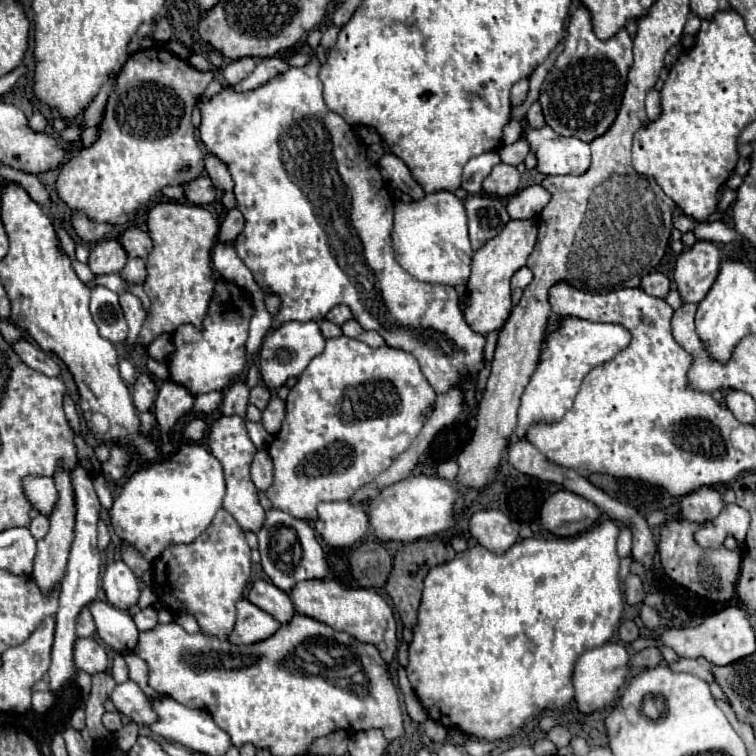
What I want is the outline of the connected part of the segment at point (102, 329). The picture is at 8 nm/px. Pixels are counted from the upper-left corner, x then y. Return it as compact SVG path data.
M95 286L91 290L91 314L99 326L99 334L113 344L127 340L127 322L119 306L117 292L111 292L105 286Z

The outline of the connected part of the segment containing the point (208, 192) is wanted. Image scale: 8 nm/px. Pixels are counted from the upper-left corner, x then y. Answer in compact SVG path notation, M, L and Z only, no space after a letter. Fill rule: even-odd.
M199 176L193 182L189 182L189 186L185 186L185 194L187 200L193 204L209 204L215 200L217 190L209 176Z

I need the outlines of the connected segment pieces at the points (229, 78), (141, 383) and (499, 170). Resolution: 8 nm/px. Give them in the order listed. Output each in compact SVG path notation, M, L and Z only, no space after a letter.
M239 58L239 60L235 60L235 62L225 66L223 78L225 78L227 86L235 86L243 78L247 78L253 72L253 68L255 68L255 60L253 58Z
M143 372L137 382L135 382L135 388L133 388L133 404L139 412L147 412L153 402L155 402L155 396L157 396L157 390L155 390L155 384L153 384L153 378L151 374Z
M497 164L491 174L485 178L483 182L483 192L489 196L499 196L499 198L507 198L511 194L517 192L521 184L521 174L515 166L509 164Z

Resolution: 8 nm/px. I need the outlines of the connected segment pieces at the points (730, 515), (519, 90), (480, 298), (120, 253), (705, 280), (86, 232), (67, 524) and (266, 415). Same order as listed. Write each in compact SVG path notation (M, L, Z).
M727 504L725 510L705 524L697 532L697 542L701 546L719 546L727 536L735 536L739 544L745 542L745 534L749 530L749 512L739 504Z
M519 80L519 82L511 88L511 104L513 104L513 106L523 104L525 98L527 98L527 92L529 92L529 82L527 82L527 80Z
M511 220L497 238L491 238L481 250L475 252L471 260L471 276L465 284L467 294L461 298L461 308L465 322L471 326L471 330L487 336L493 330L499 330L505 320L511 314L511 290L509 280L511 276L527 264L529 254L533 252L533 246L537 242L537 226L533 226L533 220Z
M117 238L101 240L89 254L89 268L93 274L119 274L127 264L127 252Z
M699 240L693 248L681 252L675 266L675 282L683 302L701 302L713 286L721 268L721 252L713 242Z
M73 212L71 224L73 224L75 234L81 238L81 242L87 242L87 244L99 242L101 238L105 238L105 234L109 234L109 232L113 230L113 226L91 222L89 218L85 218L85 216L79 214L79 212Z
M57 468L57 472L53 474L53 482L59 490L59 500L55 504L55 510L51 512L51 528L47 532L45 538L37 540L37 554L33 560L33 580L39 586L45 586L45 590L49 590L49 586L53 586L53 582L59 582L65 576L67 570L67 556L73 544L73 530L75 530L75 494L73 494L73 482L71 482L71 470L65 468Z
M277 396L271 398L271 402L267 404L267 408L263 410L263 428L269 432L269 434L277 434L281 424L283 424L283 418L285 418L285 402L279 400Z

